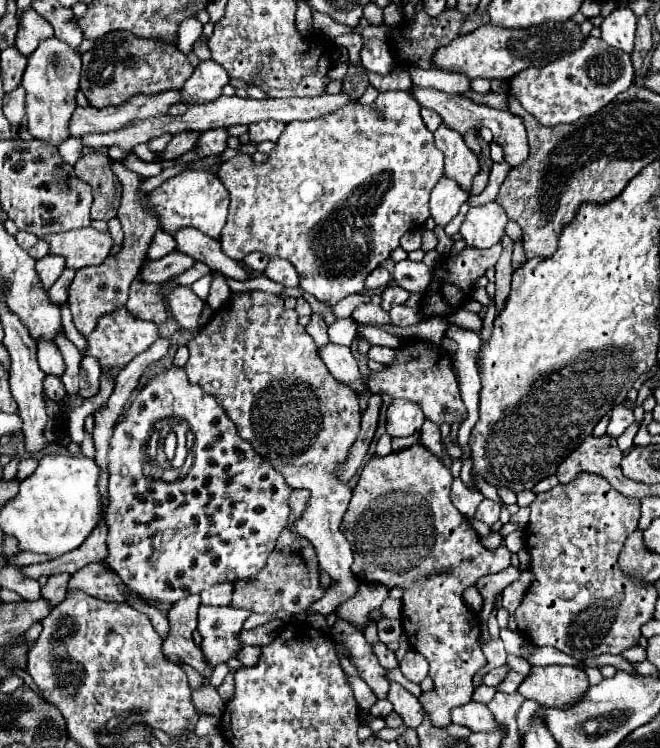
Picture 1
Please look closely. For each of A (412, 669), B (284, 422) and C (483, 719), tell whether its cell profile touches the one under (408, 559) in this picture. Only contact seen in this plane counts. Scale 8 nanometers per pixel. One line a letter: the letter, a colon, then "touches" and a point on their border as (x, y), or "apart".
A: touches (423, 657)
B: touches (347, 540)
C: touches (456, 708)

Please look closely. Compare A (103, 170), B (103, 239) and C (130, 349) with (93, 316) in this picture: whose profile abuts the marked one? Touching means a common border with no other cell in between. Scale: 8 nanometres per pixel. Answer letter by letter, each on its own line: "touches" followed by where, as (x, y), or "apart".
A: touches (121, 187)
B: touches (93, 265)
C: touches (104, 315)

